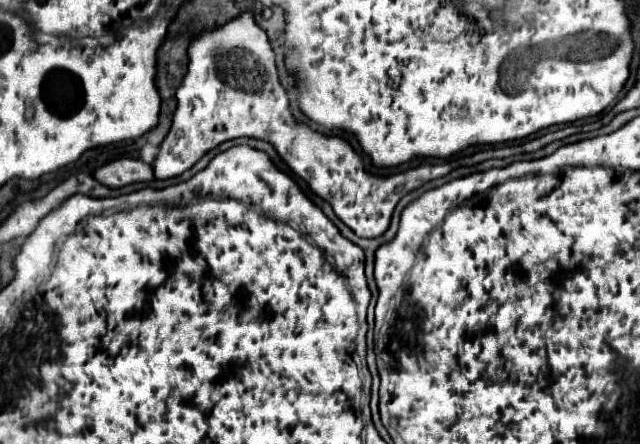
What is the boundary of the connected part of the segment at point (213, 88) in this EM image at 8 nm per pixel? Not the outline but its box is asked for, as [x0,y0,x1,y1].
[153,16,557,238]

